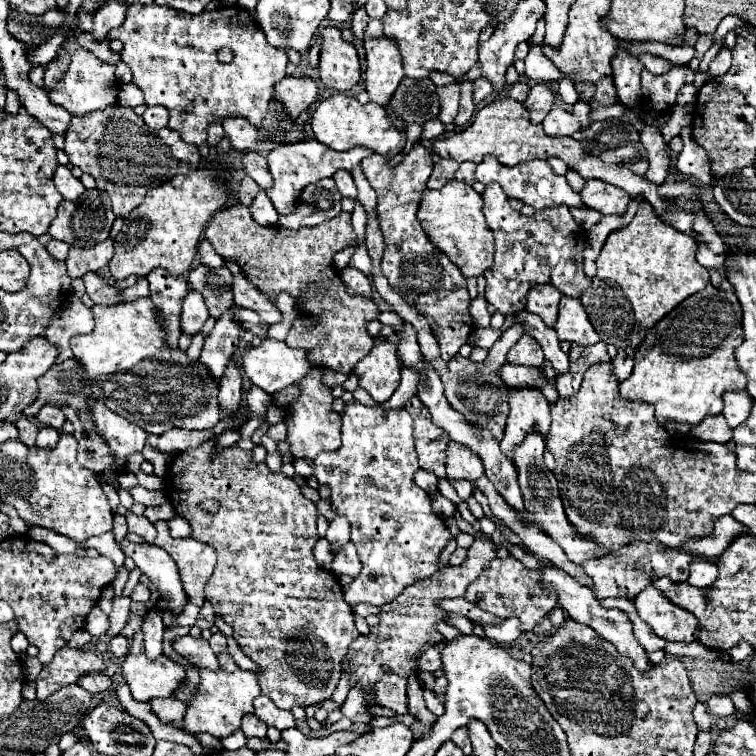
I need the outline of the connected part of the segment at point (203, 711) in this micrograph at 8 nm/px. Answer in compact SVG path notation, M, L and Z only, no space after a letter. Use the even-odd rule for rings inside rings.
M225 651L217 653L219 669L199 669L199 685L195 689L195 697L187 703L185 715L185 731L187 733L209 733L217 739L231 735L241 725L241 717L245 713L253 713L253 699L261 693L257 675L251 671L241 671L233 657Z

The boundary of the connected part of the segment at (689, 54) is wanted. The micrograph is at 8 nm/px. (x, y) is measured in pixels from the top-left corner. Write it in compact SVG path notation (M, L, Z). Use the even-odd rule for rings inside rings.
M619 41L619 45L623 43L623 47L629 49L629 53L653 53L653 55L661 55L663 59L669 59L671 63L683 63L687 65L693 57L695 57L695 47L691 45L681 45L681 47L669 47L663 43L627 43L627 41Z

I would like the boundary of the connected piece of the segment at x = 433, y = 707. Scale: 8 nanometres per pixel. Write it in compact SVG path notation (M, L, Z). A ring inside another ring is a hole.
M425 689L425 693L423 693L423 695L425 695L425 703L427 703L427 709L429 709L433 715L437 715L437 717L439 717L439 715L445 711L443 703L439 701L439 697L437 697L437 695L435 695L431 689Z

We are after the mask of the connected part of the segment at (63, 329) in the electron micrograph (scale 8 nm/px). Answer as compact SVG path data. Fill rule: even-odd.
M71 295L69 301L65 301L65 305L61 305L57 315L51 319L49 329L45 333L47 339L59 347L57 363L73 357L69 339L77 333L89 333L93 329L93 325L95 325L95 319L93 319L91 309L87 309L81 303L81 299Z

